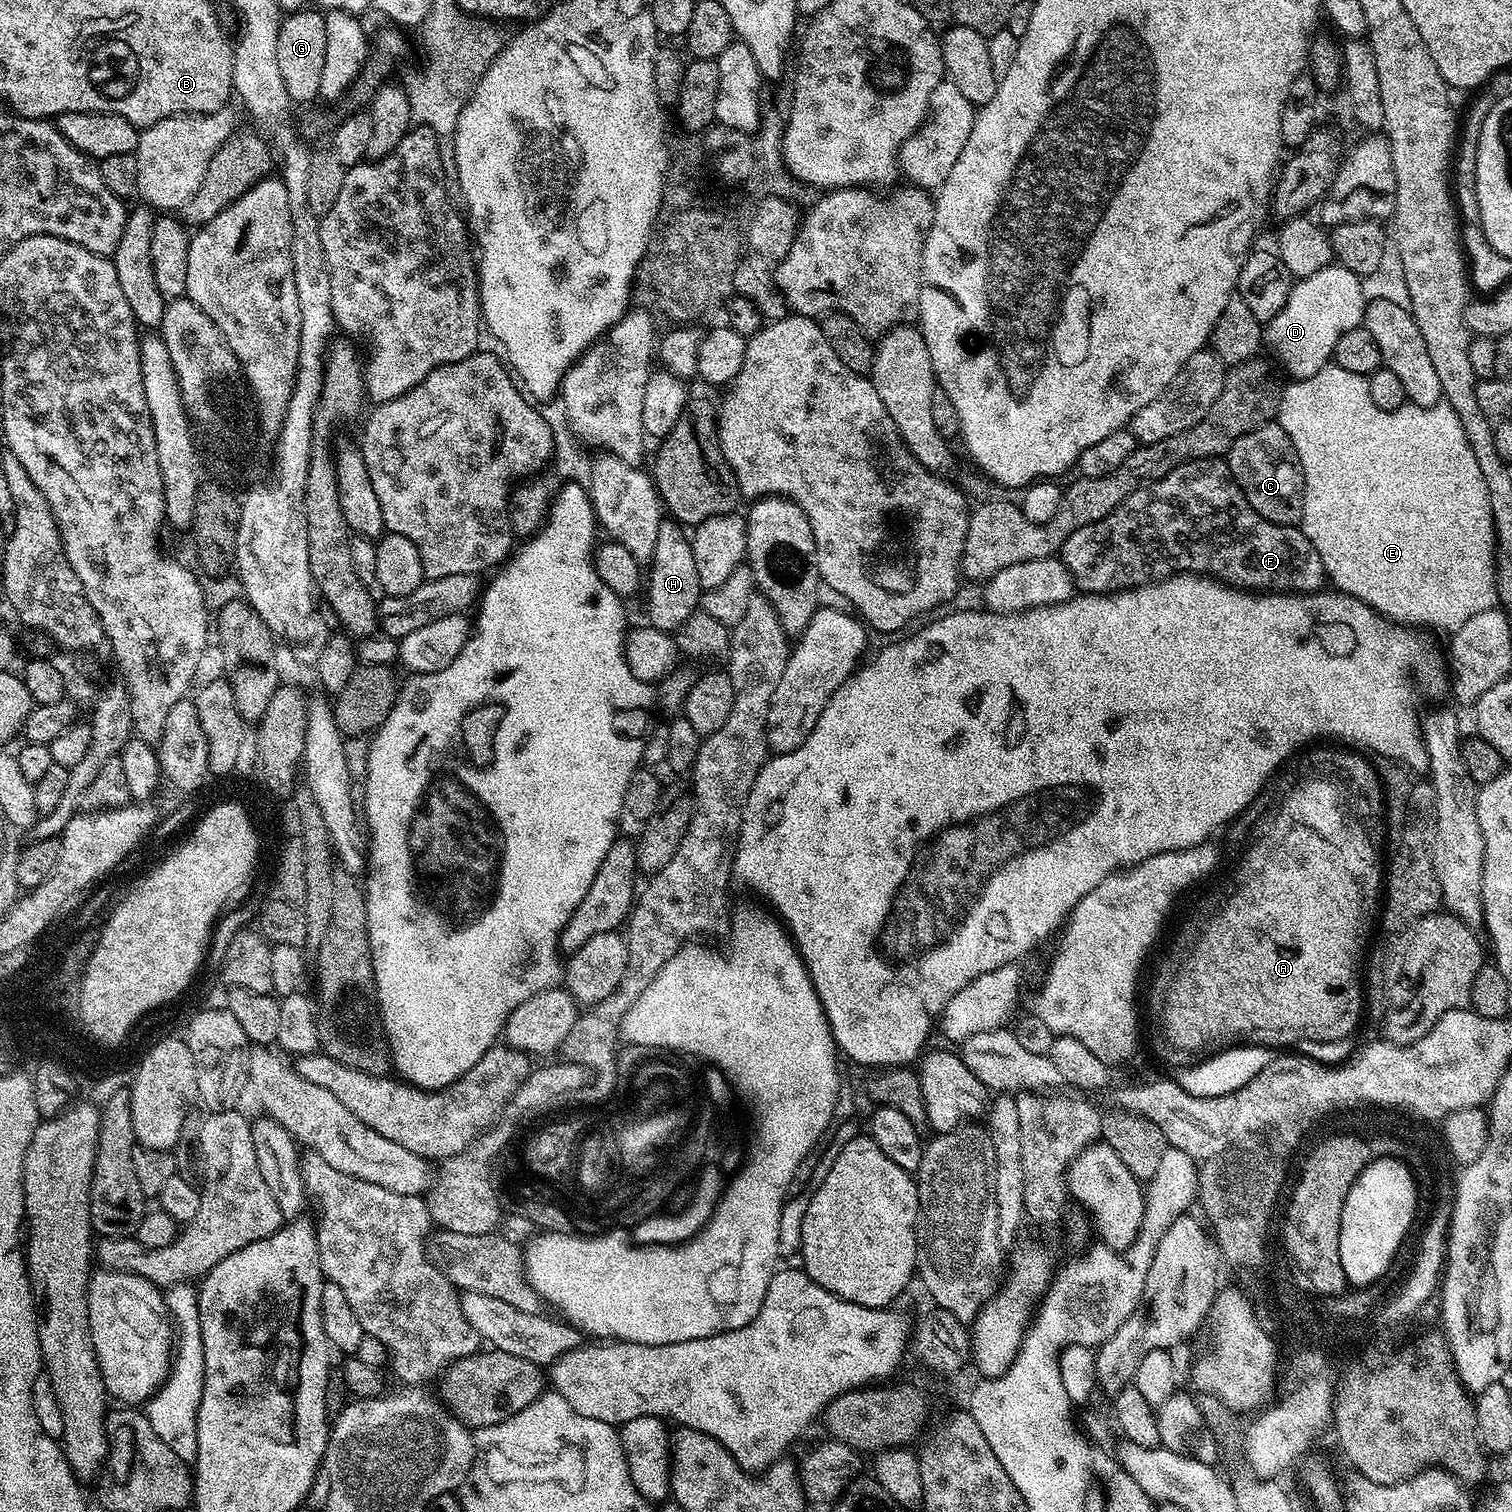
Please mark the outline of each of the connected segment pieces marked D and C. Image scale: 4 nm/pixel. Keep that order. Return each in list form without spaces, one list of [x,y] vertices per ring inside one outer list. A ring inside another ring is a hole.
[[[1339,264],[1328,265],[1322,270],[1315,271],[1314,274],[1297,279],[1293,283],[1286,305],[1274,318],[1267,321],[1263,331],[1265,347],[1268,346],[1291,381],[1313,377],[1318,370],[1327,367],[1336,351],[1338,340],[1344,333],[1363,323],[1368,296],[1365,296],[1362,284],[1361,277]]]
[[[1269,422],[1242,434],[1226,453],[1230,474],[1242,490],[1246,502],[1275,524],[1299,525],[1304,505],[1304,473],[1300,470],[1300,459],[1279,423]]]

